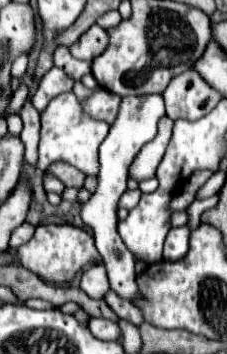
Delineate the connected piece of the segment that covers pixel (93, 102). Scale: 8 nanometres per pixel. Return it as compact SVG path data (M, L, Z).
M99 90L95 92L91 98L87 98L83 102L83 108L87 114L91 114L97 120L105 120L105 122L113 122L119 110L119 102L121 98L117 94L111 94L107 90Z

